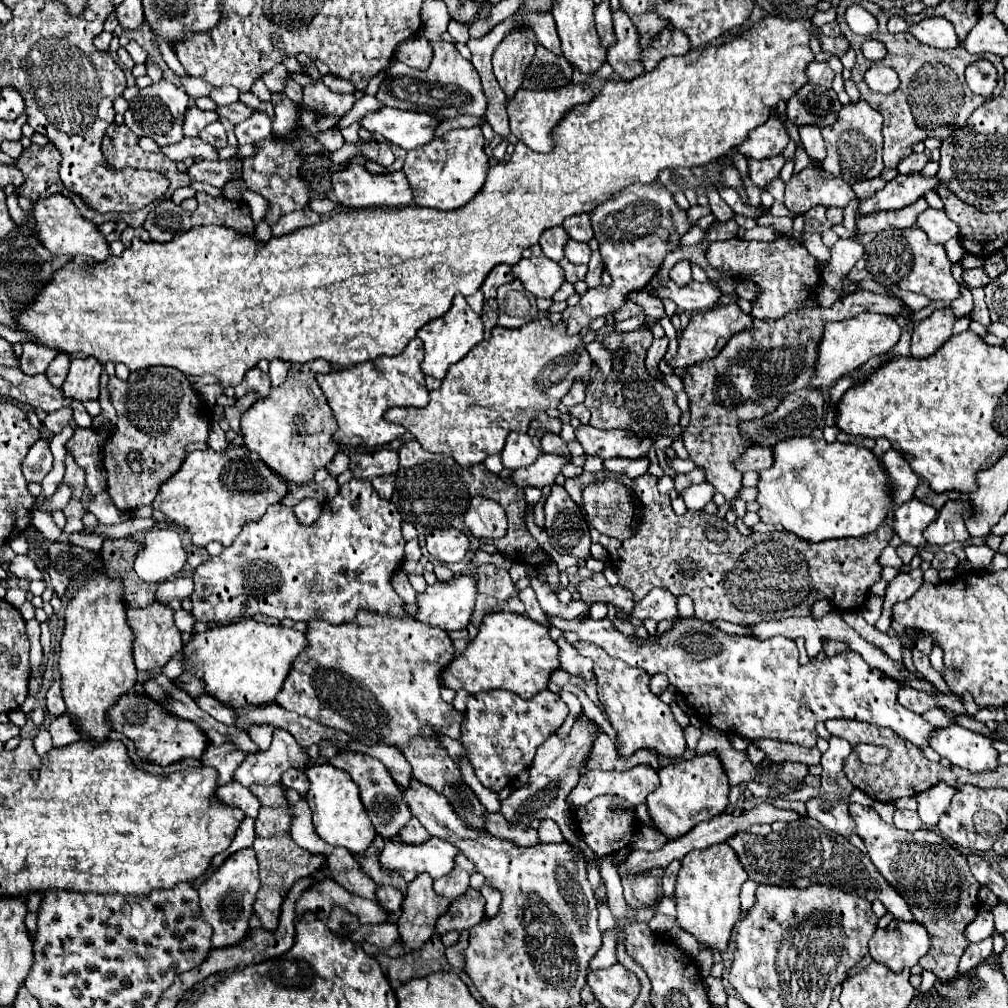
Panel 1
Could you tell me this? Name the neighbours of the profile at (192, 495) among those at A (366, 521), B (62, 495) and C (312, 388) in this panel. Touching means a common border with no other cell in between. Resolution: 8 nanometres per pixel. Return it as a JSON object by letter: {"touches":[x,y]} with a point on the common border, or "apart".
{"A":{"touches":[251,521]},"B":"apart","C":{"touches":[267,464]}}

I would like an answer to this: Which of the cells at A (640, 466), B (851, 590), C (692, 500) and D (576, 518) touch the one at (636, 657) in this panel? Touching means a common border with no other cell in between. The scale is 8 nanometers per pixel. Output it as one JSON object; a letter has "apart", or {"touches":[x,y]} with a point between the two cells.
{"A":"apart","B":{"touches":[702,619]},"C":"apart","D":"apart"}

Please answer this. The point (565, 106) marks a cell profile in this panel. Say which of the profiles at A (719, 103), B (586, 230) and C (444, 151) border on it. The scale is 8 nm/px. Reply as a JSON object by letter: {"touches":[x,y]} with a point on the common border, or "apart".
{"A":{"touches":[554,129]},"B":"apart","C":"apart"}

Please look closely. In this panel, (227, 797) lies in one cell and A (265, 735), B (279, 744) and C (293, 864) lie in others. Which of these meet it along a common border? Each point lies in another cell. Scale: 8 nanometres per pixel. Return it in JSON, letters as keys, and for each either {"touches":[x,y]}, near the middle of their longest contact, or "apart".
{"A":"apart","B":{"touches":[240,783]},"C":{"touches":[257,799]}}

